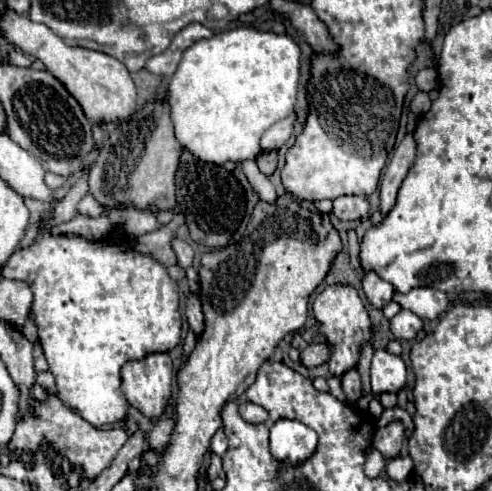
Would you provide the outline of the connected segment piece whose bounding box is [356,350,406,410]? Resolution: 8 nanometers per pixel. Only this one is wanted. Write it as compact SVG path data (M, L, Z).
M376 350L370 368L371 392L368 396L359 399L356 406L367 410L374 396L382 392L398 392L404 384L406 384L406 366L402 358L386 350Z

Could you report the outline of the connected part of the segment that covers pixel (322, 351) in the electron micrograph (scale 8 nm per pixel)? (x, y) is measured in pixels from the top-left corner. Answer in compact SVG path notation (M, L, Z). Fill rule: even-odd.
M310 344L306 350L300 352L300 362L306 368L316 368L328 360L328 346L326 344Z

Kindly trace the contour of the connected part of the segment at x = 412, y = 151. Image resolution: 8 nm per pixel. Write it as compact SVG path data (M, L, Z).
M408 134L394 150L386 170L384 170L384 178L380 182L380 206L378 210L382 212L382 216L386 216L398 198L398 188L402 184L402 180L406 178L412 162L416 156L416 144L414 138Z

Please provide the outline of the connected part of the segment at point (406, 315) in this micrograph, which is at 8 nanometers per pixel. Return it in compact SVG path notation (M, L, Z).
M400 310L390 320L390 330L396 340L412 340L422 330L422 320L410 310Z

